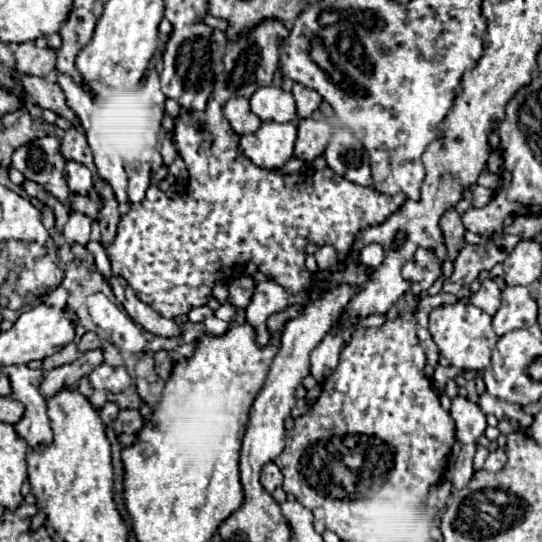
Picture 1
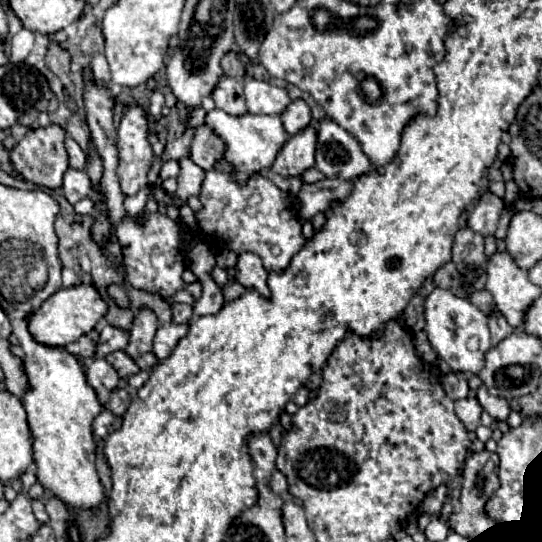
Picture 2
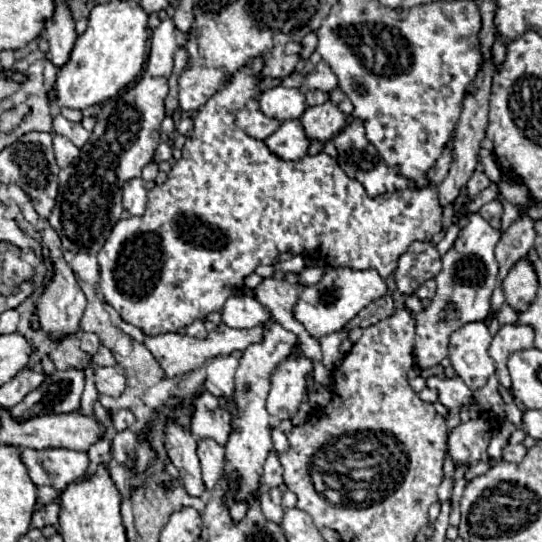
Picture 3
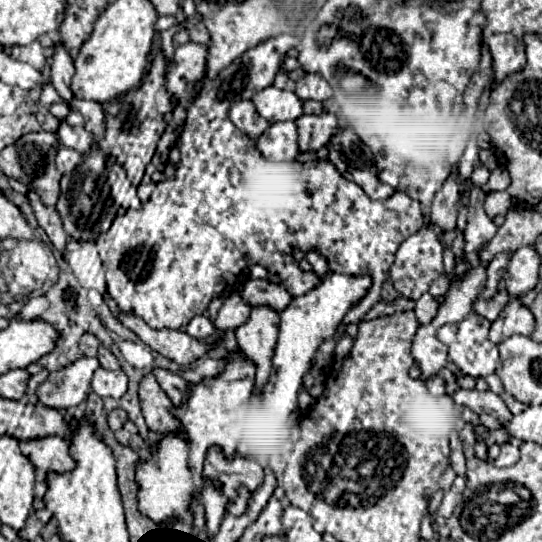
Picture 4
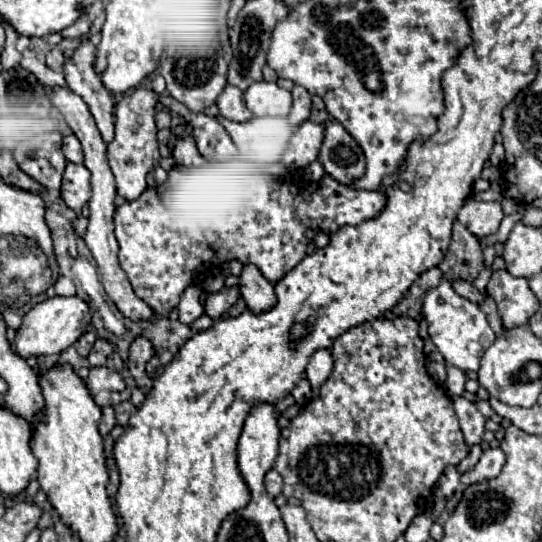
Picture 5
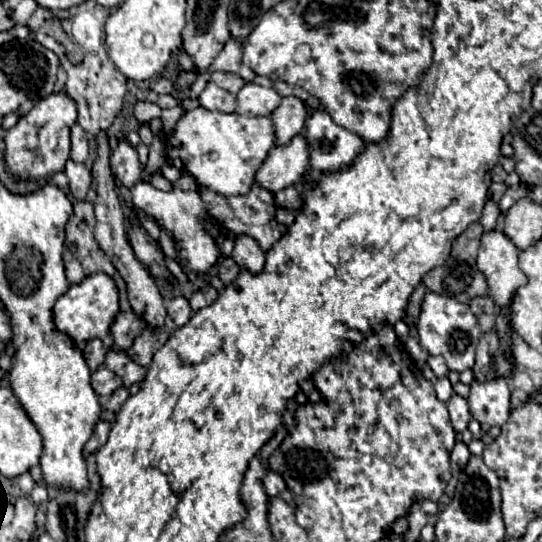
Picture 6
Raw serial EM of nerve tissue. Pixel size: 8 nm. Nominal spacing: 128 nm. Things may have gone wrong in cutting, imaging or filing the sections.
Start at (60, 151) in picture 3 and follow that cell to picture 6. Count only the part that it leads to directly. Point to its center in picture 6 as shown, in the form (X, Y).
(80, 179)

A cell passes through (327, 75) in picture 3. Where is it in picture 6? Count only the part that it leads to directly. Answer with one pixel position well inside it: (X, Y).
(291, 115)

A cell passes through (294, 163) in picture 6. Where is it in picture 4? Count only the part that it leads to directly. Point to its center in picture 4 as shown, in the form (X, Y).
(316, 132)

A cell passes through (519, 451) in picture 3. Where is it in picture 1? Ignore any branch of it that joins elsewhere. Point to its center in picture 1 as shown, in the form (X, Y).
(496, 461)

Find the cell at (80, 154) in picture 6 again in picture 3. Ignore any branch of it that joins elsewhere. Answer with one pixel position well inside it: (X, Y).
(75, 132)

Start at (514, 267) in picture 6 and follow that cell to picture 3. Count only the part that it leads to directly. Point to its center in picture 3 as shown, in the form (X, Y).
(512, 339)

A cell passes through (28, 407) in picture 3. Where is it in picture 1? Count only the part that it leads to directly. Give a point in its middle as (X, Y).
(69, 376)

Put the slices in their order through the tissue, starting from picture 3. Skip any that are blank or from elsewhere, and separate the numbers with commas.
3, 4, 1, 5, 2, 6

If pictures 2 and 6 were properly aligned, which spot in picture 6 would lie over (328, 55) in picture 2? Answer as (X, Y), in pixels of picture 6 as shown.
(324, 44)

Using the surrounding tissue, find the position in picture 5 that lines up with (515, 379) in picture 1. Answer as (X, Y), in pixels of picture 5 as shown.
(516, 380)

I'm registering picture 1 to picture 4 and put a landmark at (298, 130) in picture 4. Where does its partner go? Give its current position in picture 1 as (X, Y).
(300, 132)

